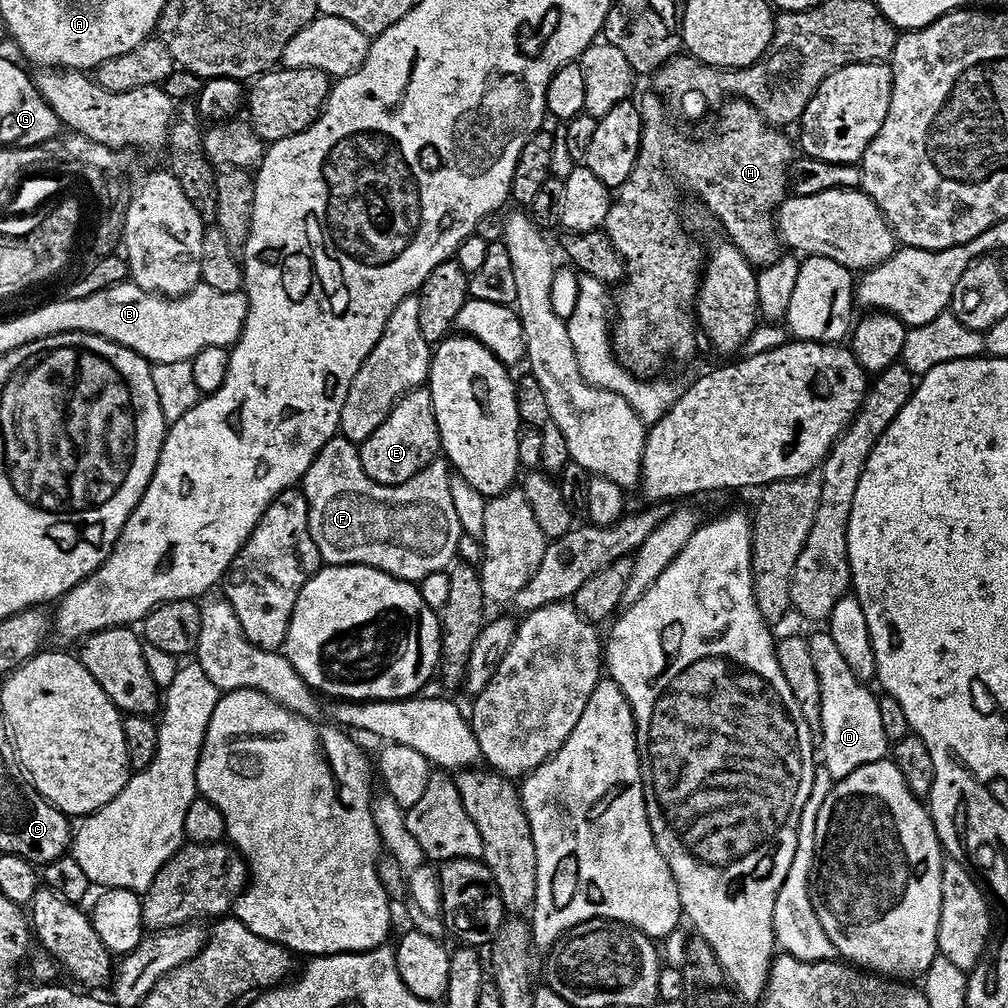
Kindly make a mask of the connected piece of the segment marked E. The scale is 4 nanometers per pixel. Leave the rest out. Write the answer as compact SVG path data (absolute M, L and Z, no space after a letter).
M427 386L411 388L390 410L390 414L358 445L362 470L374 482L379 484L401 484L418 470L422 470L434 459L437 459L440 447L440 431L434 418L434 402Z

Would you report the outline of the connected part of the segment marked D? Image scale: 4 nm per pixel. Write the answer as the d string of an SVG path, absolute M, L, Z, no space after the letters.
M820 630L816 637L811 637L810 645L821 694L821 734L818 744L820 748L824 747L822 764L829 771L831 779L837 781L858 770L858 766L885 759L890 752L890 743L882 730L877 697L872 696L865 681L859 680L850 670L827 631Z

